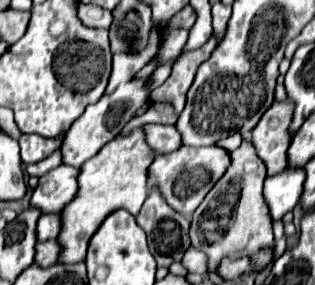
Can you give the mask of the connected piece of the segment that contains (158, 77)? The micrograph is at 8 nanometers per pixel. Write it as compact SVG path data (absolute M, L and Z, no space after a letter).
M170 60L170 62L166 62L166 64L162 64L162 66L158 66L158 68L154 70L152 82L149 86L150 92L152 92L156 86L160 86L160 84L168 78L168 74L170 74L170 70L172 70L172 64L174 64L174 60Z

